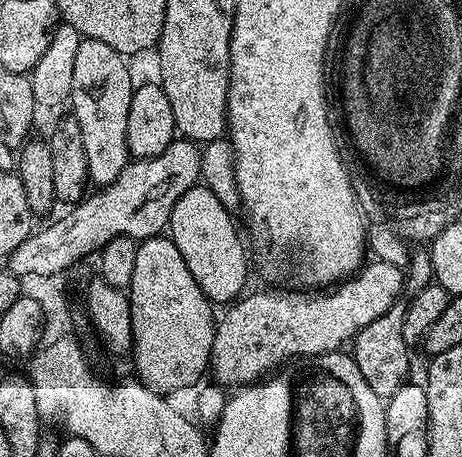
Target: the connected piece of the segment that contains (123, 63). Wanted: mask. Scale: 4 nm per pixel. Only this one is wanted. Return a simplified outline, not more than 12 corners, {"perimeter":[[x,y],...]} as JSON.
{"perimeter":[[80,40],[70,112],[87,176],[127,166],[128,58]]}

